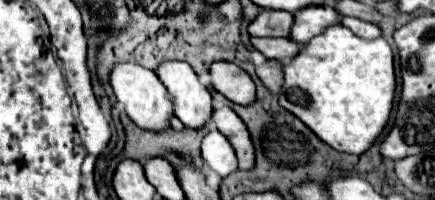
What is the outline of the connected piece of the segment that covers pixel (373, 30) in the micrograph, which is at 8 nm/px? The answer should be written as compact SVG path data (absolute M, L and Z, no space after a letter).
M340 18L340 24L344 24L346 28L350 28L362 40L376 40L376 38L382 36L380 26L370 24L370 22L362 22L358 18Z

